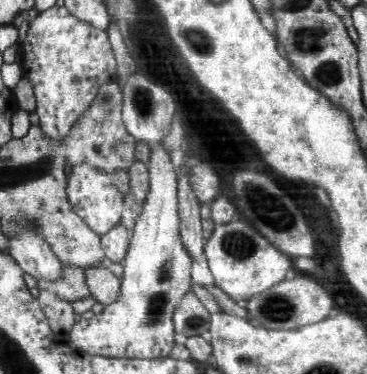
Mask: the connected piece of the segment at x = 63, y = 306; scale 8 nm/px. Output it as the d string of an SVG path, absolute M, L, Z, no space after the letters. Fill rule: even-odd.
M40 290L37 299L43 313L47 316L49 325L54 332L70 332L76 322L73 318L75 310L70 301L61 299L51 291Z

